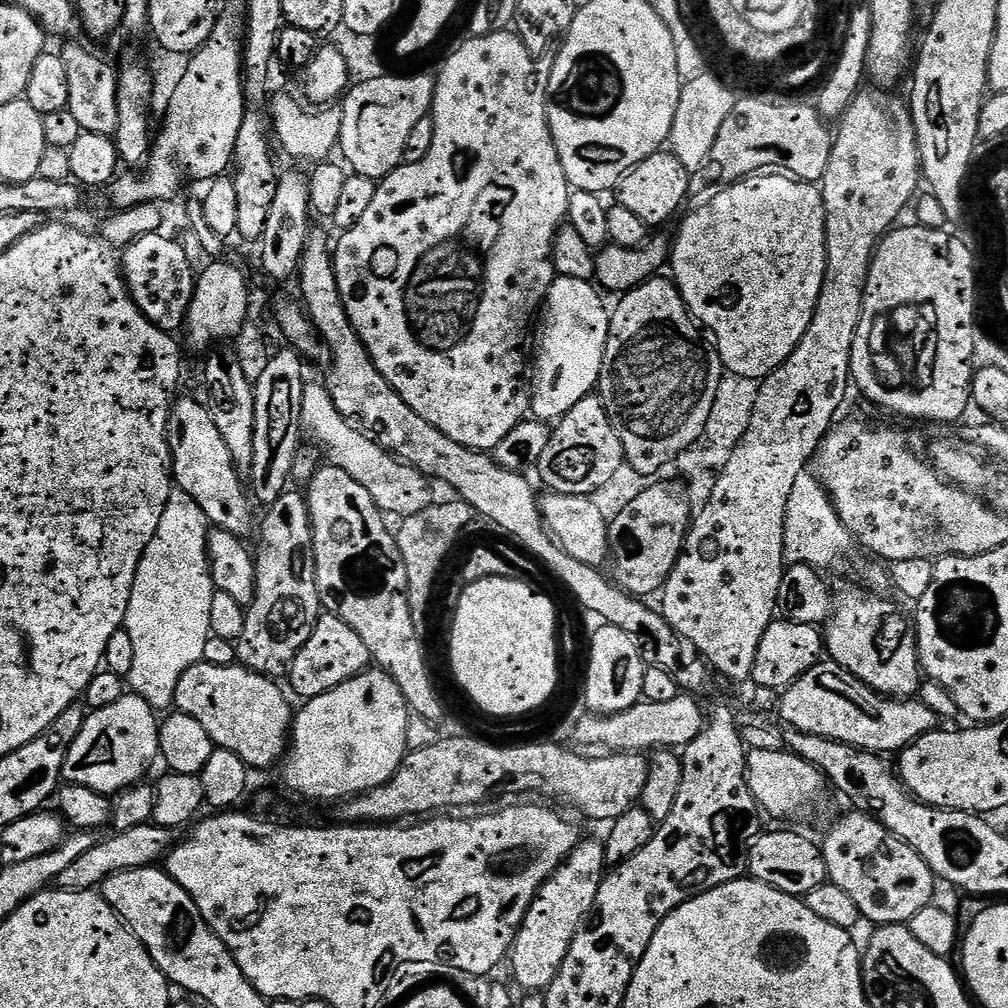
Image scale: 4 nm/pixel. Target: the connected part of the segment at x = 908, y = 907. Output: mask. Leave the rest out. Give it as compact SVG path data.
M851 810L822 839L828 880L850 894L861 917L872 926L907 925L918 910L933 903L938 877L906 842L886 830L864 810Z

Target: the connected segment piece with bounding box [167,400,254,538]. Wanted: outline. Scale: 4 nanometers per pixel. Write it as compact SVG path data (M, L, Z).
M180 400L177 404L175 401L176 436L167 437L172 479L179 491L190 494L190 498L202 506L209 525L230 536L247 538L254 532L253 501L244 497L244 488L236 473L237 465L230 458L226 444L222 442L222 434L218 434L218 426L214 426L211 411L201 401L200 404L196 400Z

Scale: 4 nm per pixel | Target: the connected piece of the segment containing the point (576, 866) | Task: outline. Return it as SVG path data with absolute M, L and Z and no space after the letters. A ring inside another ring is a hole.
M581 839L574 851L558 866L547 882L538 890L534 902L526 910L526 918L522 918L520 928L516 931L516 937L512 943L510 964L512 960L512 976L525 989L528 994L543 993L556 977L556 971L560 969L562 958L566 956L566 950L570 948L570 942L576 937L582 925L591 917L592 907L598 894L598 886L604 881L606 865L604 863L604 845L592 840Z

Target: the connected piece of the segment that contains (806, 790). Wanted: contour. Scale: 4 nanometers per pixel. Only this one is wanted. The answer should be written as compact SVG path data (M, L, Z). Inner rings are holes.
M756 746L747 753L748 789L756 799L757 805L772 816L796 816L804 812L826 789L826 781L812 764L806 763L801 756L781 750L764 749Z

